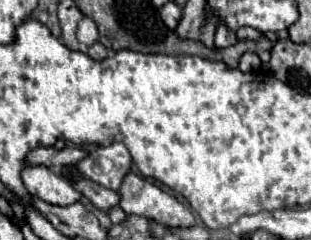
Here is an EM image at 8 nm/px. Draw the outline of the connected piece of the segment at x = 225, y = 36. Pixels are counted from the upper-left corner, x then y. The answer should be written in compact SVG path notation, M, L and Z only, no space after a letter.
M218 25L216 27L216 45L218 47L230 47L230 45L234 45L236 43L236 33L234 31L230 31L226 25Z

